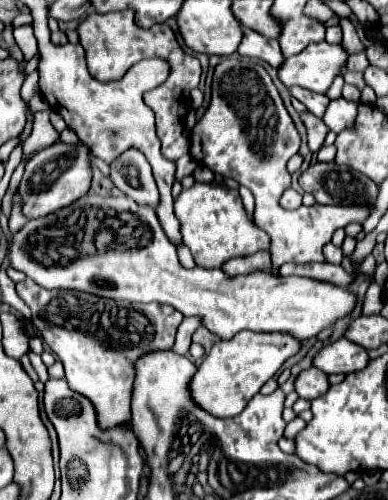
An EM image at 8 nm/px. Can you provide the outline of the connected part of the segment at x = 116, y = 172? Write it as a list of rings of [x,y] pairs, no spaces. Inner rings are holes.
[[[134,147],[124,151],[124,155],[120,155],[120,159],[114,159],[110,163],[110,179],[112,183],[128,197],[132,197],[136,203],[142,203],[142,205],[150,205],[150,207],[156,207],[160,195],[158,195],[158,187],[154,183],[154,177],[152,177],[152,169],[150,169],[150,163],[146,161],[146,157],[136,151]],[[124,165],[136,165],[138,167],[138,179],[128,179],[122,175],[122,167]]]

